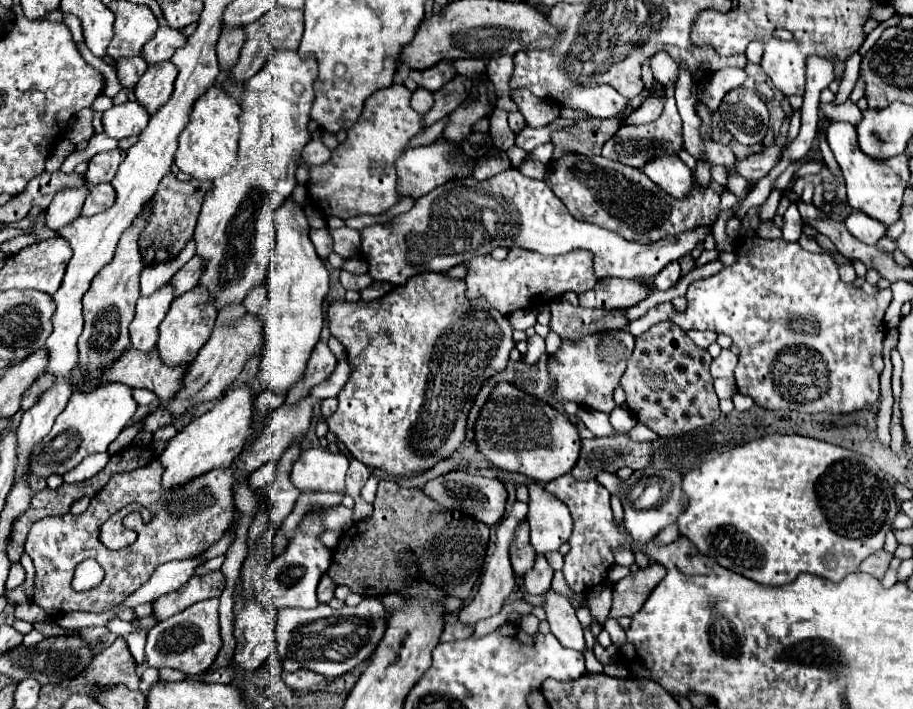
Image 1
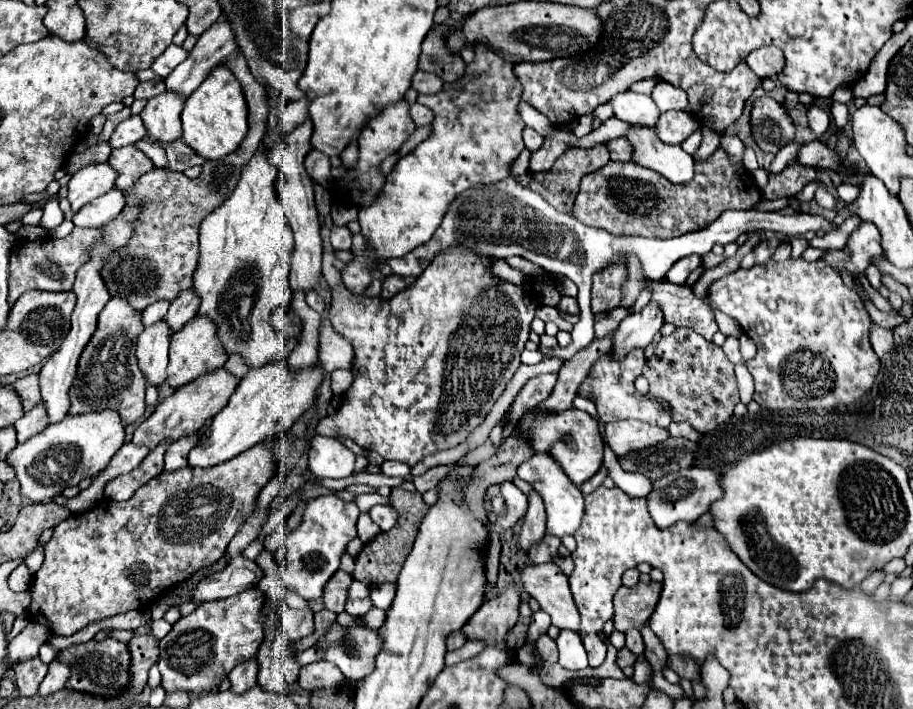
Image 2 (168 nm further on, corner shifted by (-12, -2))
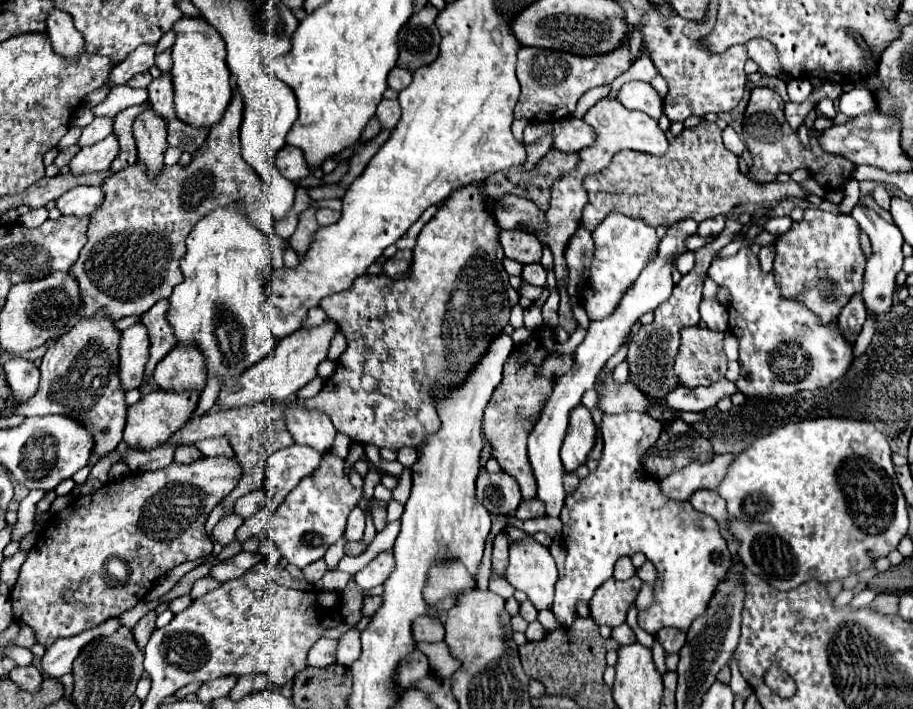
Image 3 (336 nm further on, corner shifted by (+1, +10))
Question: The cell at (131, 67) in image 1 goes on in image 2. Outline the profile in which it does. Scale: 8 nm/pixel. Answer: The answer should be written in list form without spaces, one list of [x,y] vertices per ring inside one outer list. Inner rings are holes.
[[[163,79],[145,81],[145,83],[139,83],[139,85],[137,85],[137,89],[135,89],[135,99],[151,99],[151,97],[157,97],[157,93],[163,93],[163,91],[165,91]]]

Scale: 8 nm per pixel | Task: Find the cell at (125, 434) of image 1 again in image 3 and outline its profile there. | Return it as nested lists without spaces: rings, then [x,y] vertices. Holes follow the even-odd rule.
[[[152,391],[148,395],[142,395],[138,403],[128,407],[128,421],[124,427],[124,441],[128,447],[142,447],[142,449],[154,449],[162,445],[176,429],[180,429],[196,411],[200,399],[200,391]]]

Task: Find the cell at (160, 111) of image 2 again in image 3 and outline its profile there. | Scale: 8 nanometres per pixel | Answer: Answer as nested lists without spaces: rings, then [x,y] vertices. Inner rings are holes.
[[[150,105],[134,119],[132,133],[138,145],[138,159],[148,165],[148,175],[154,175],[164,167],[162,155],[168,147],[166,125],[166,119],[158,117]]]

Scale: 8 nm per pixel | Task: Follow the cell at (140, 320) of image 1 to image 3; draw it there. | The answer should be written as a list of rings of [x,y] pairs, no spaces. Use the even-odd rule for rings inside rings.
[[[136,323],[126,331],[122,331],[120,381],[124,385],[124,391],[130,391],[142,385],[148,355],[150,355],[150,341],[148,341],[148,329],[144,323]]]

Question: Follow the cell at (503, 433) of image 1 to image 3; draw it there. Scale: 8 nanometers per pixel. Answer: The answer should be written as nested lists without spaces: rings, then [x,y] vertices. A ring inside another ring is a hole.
[[[576,405],[570,413],[570,425],[560,449],[562,465],[566,471],[576,471],[586,463],[588,451],[596,441],[596,425],[590,417],[590,411],[584,405]]]

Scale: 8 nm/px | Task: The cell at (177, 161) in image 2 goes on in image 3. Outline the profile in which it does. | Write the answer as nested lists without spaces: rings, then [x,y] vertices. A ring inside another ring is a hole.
[[[172,119],[168,123],[168,145],[170,147],[180,147],[180,151],[194,153],[206,139],[208,129],[194,129],[178,119]]]

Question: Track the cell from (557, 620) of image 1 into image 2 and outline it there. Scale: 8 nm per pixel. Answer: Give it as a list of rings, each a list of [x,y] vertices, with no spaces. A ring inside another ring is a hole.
[[[555,563],[527,565],[521,571],[523,589],[539,601],[541,609],[551,615],[551,623],[559,629],[579,629],[579,611],[569,591],[567,575]]]

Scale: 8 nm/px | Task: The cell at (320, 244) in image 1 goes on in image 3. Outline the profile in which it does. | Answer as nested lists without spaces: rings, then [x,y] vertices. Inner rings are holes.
[[[320,209],[316,213],[316,219],[318,219],[319,226],[328,226],[340,219],[340,213],[338,211],[332,211],[332,209]]]

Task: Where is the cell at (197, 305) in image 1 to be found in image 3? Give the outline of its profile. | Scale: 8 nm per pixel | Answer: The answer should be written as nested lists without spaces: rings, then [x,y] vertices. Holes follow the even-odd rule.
[[[176,343],[176,347],[156,365],[154,381],[166,391],[202,391],[206,385],[206,357],[194,345]]]

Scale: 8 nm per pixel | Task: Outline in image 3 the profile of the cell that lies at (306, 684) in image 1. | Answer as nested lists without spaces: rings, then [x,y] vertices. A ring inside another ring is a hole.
[[[318,639],[308,653],[308,665],[310,667],[328,667],[334,663],[334,649],[336,641],[332,639]]]

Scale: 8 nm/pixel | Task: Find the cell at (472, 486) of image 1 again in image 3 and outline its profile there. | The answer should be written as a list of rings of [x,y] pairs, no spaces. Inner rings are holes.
[[[480,471],[476,481],[476,499],[494,515],[512,515],[520,505],[520,489],[508,473]]]

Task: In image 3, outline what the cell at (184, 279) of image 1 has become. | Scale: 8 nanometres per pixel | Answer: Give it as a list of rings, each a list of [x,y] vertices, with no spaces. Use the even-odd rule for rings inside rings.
[[[158,301],[140,319],[150,333],[150,359],[146,363],[146,375],[152,375],[156,363],[176,345],[176,337],[172,335],[172,325],[166,319],[166,313],[168,313],[168,301]]]

